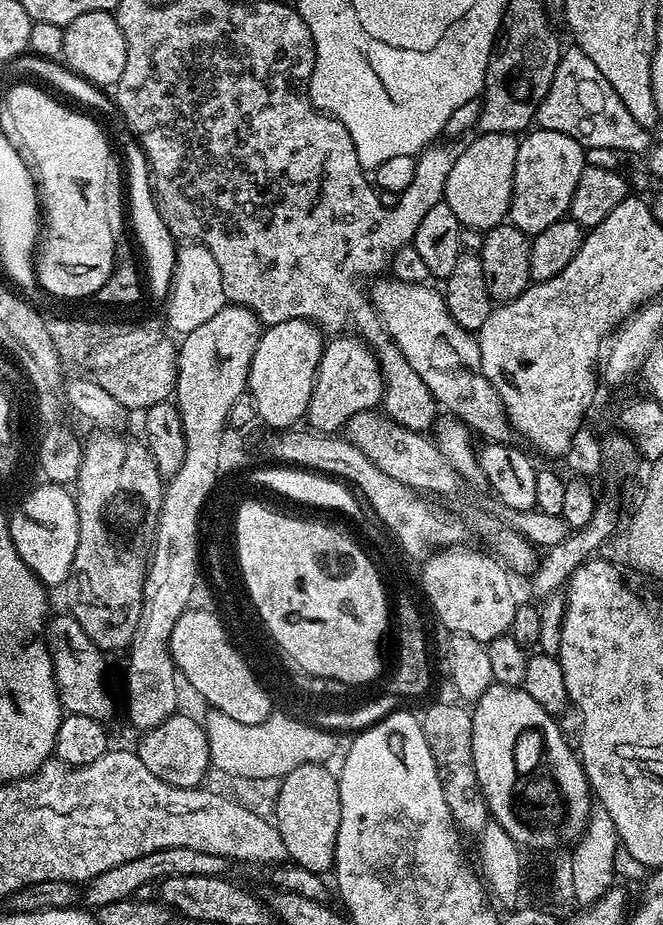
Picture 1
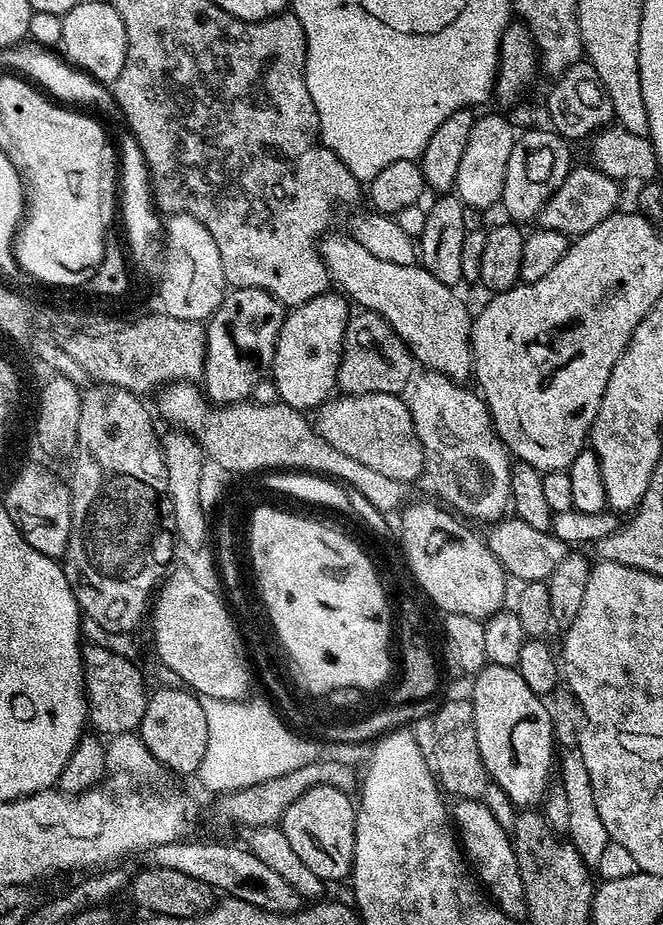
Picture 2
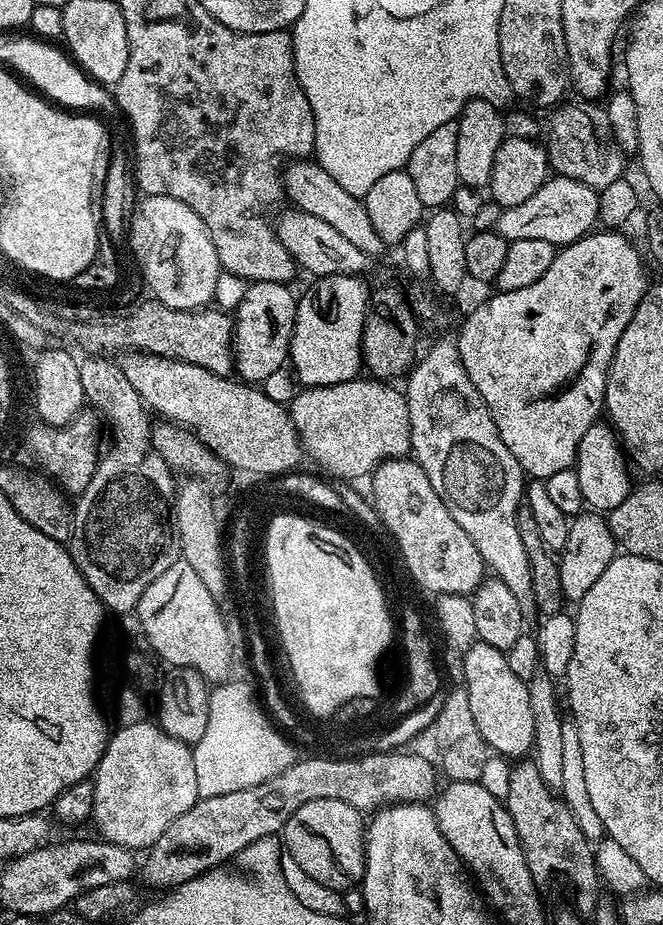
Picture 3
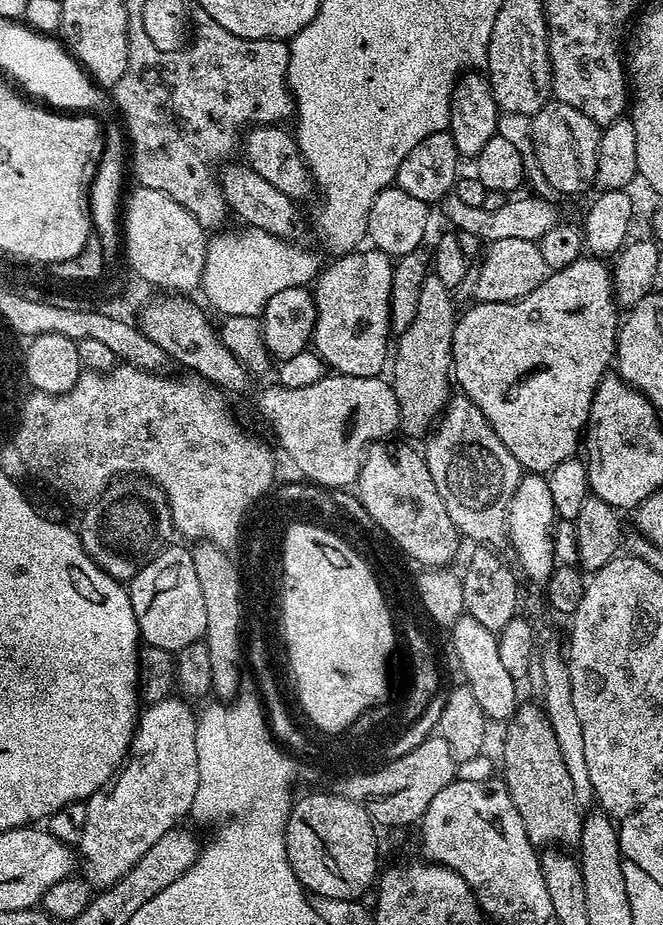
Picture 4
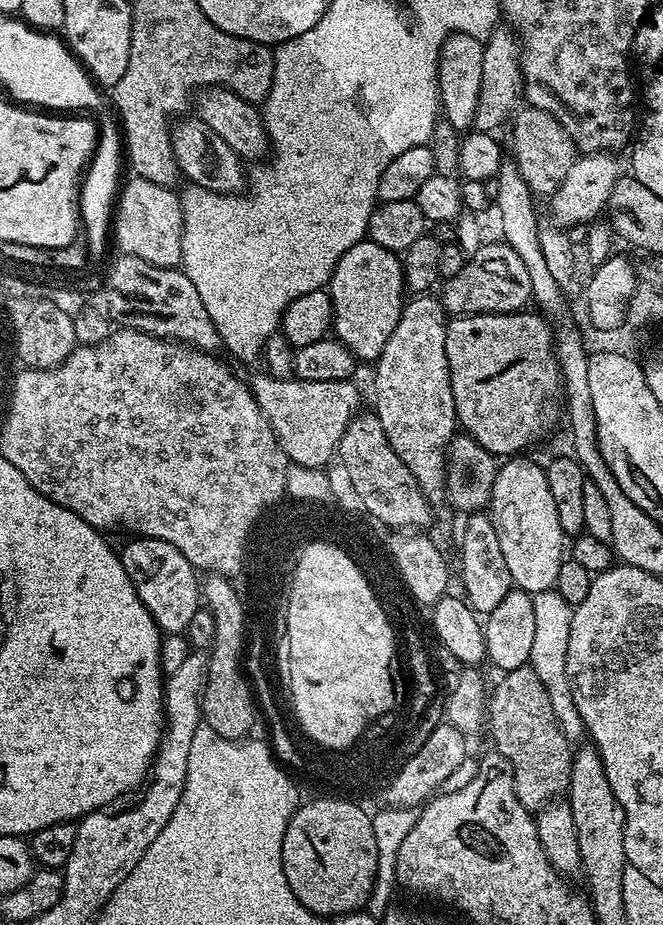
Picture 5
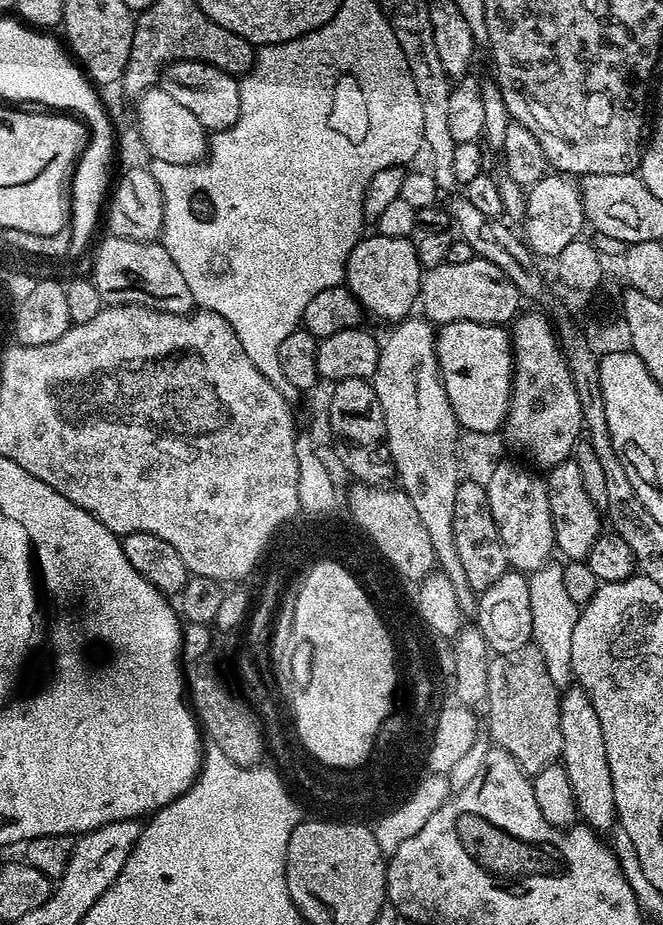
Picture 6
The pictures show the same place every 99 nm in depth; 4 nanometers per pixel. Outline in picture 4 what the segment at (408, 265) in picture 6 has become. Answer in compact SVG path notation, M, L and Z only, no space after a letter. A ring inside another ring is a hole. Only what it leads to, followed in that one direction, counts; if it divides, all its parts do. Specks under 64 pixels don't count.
M357 250L354 252L345 252L337 255L336 260L332 265L325 267L323 271L317 275L314 281L314 295L316 297L316 325L312 331L310 341L311 347L324 360L325 365L333 373L342 376L357 376L358 378L370 378L371 376L380 376L385 371L386 365L390 360L390 342L388 346L388 336L392 332L392 319L390 318L390 286L392 285L392 266L393 261L386 255L385 252L377 252L375 250Z

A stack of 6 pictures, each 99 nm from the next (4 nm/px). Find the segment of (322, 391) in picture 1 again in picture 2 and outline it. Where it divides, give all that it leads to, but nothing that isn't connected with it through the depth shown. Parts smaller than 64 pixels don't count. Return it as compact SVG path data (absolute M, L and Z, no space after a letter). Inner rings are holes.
M360 310L349 315L346 334L344 335L344 353L338 366L336 388L343 395L358 394L394 394L400 396L413 383L414 373L418 368L412 359L412 352L398 338L398 334L377 312Z

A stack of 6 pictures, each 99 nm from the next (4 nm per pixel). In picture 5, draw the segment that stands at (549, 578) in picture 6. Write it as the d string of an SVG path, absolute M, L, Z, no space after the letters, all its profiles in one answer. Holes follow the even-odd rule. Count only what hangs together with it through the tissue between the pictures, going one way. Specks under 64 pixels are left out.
M557 590L539 592L532 596L534 606L534 642L530 646L530 658L528 664L538 678L542 686L546 686L546 695L550 697L550 707L554 710L554 718L558 718L558 726L562 726L562 734L569 742L585 739L584 723L578 714L578 706L574 706L574 690L570 690L570 678L566 674L566 646L570 646L570 622L572 621L573 605L568 604Z

